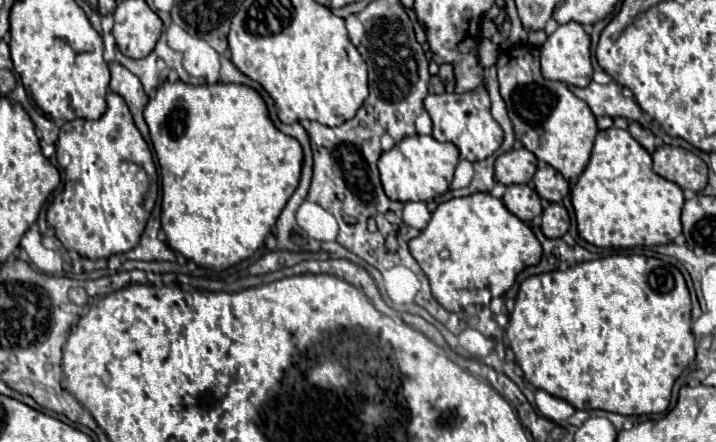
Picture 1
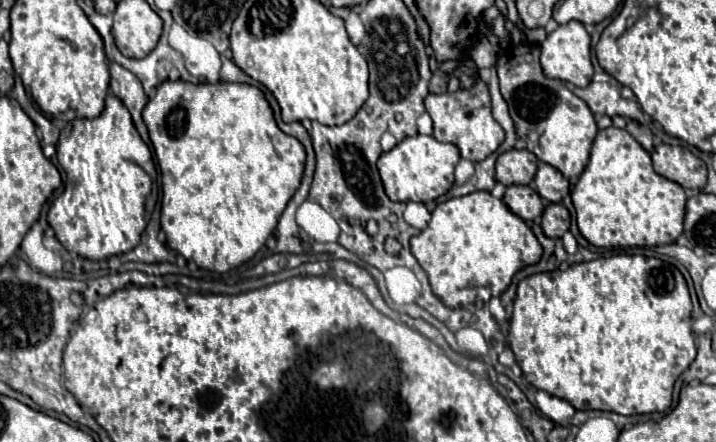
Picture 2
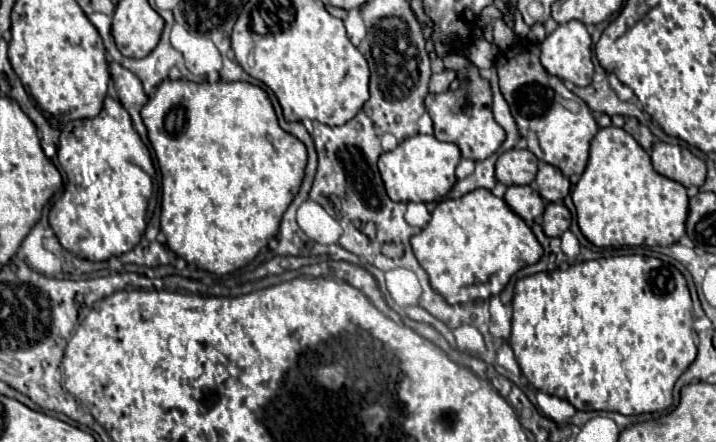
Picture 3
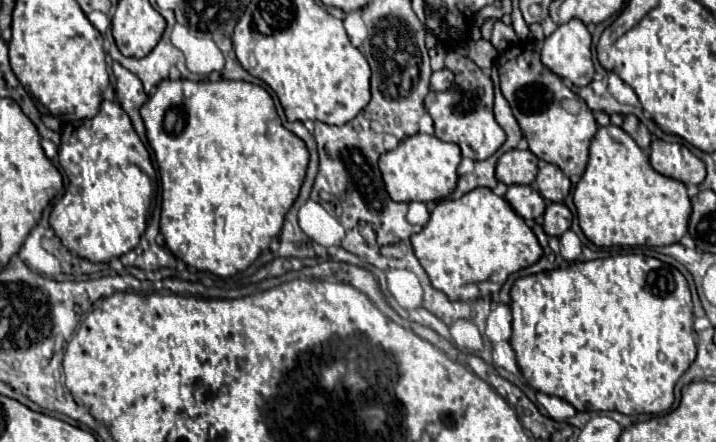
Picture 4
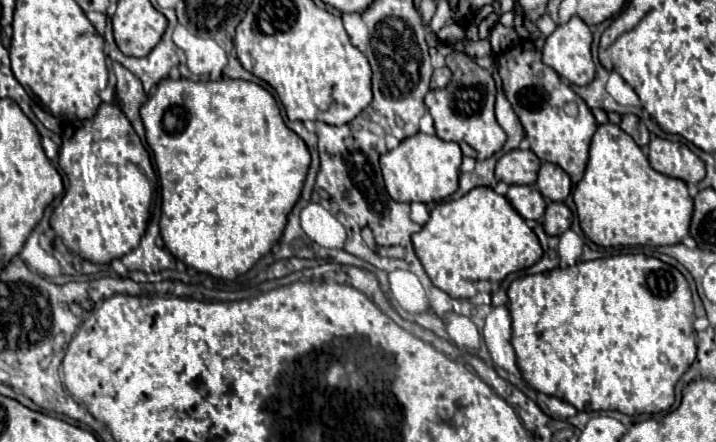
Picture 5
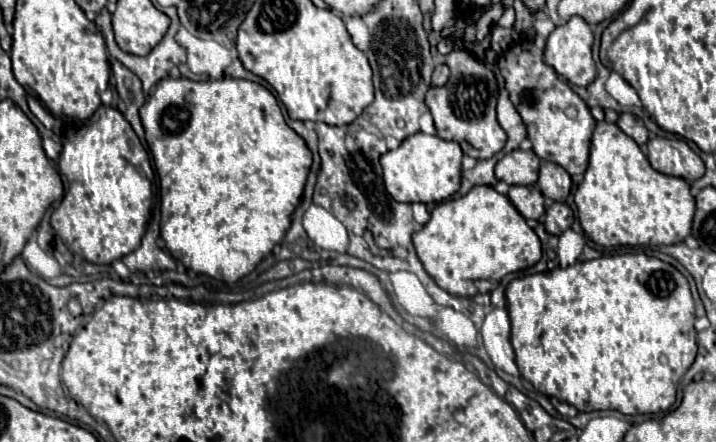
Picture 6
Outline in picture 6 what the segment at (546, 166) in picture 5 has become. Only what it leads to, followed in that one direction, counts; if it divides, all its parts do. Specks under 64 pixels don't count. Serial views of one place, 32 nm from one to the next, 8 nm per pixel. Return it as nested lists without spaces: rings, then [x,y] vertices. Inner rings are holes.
[[[542,162],[536,184],[540,192],[550,200],[566,200],[572,188],[572,180],[568,172],[554,162]]]

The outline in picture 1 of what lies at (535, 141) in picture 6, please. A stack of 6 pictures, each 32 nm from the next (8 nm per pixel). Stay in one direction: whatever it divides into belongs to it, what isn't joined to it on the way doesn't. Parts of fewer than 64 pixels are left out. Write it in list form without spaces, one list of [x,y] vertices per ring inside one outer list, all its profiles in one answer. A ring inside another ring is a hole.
[[[512,48],[508,52],[502,52],[496,66],[500,94],[506,102],[516,138],[538,160],[556,168],[568,182],[576,180],[590,160],[592,144],[598,132],[596,118],[588,104],[576,98],[564,82],[542,78],[538,58],[526,48]]]

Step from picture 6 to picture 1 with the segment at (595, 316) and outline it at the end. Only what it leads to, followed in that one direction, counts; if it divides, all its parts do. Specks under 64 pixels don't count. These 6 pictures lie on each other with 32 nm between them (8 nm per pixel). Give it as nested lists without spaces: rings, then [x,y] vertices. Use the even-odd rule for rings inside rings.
[[[606,256],[598,258],[592,262],[582,262],[576,266],[570,266],[568,270],[554,270],[548,274],[538,274],[530,276],[520,284],[520,292],[516,296],[516,306],[508,318],[506,326],[506,338],[510,344],[510,350],[514,352],[516,364],[522,368],[524,378],[536,386],[538,390],[544,390],[552,396],[558,396],[566,402],[570,402],[578,410],[606,410],[606,412],[616,412],[622,416],[651,415],[664,413],[670,406],[670,392],[676,382],[676,378],[682,374],[682,370],[694,360],[696,348],[694,348],[694,336],[690,332],[692,320],[690,320],[690,294],[686,288],[686,280],[682,272],[658,258],[648,258],[648,256]]]

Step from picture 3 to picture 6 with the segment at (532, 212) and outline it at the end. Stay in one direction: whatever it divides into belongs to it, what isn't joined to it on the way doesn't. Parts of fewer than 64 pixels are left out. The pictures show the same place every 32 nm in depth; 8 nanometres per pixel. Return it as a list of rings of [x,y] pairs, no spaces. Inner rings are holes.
[[[510,186],[508,198],[524,218],[538,220],[544,216],[546,198],[536,186]]]

